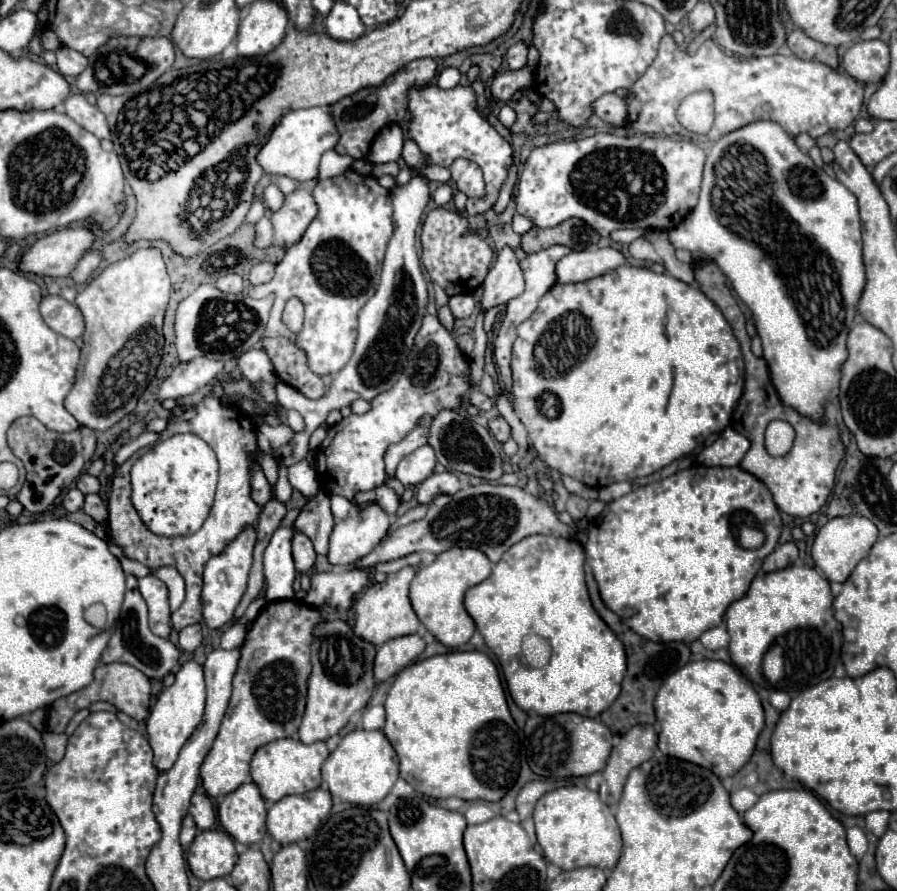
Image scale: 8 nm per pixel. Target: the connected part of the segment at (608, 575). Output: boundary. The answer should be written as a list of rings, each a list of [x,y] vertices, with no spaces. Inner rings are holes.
[[[698,465],[698,467],[678,471],[676,475],[670,475],[662,481],[640,487],[640,489],[636,489],[636,491],[632,491],[632,493],[616,499],[616,501],[610,501],[604,507],[602,515],[596,519],[596,523],[592,521],[588,525],[588,541],[586,541],[584,549],[586,549],[586,561],[592,567],[594,579],[598,583],[602,601],[606,603],[606,607],[610,607],[610,611],[614,611],[622,619],[622,623],[626,623],[632,631],[636,631],[638,635],[642,635],[650,641],[662,641],[662,643],[684,641],[684,643],[692,643],[704,631],[720,625],[728,605],[732,601],[744,597],[744,593],[748,591],[752,579],[760,571],[764,557],[770,555],[770,551],[774,551],[774,547],[778,545],[780,531],[782,531],[780,511],[778,511],[770,491],[768,491],[768,487],[760,479],[756,479],[748,471],[742,471],[740,467],[704,467],[704,465]]]

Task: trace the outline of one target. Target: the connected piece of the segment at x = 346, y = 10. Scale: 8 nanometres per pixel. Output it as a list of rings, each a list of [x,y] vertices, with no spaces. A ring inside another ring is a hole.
[[[334,3],[330,15],[326,17],[326,33],[338,41],[354,41],[366,31],[360,21],[358,11],[348,3]]]

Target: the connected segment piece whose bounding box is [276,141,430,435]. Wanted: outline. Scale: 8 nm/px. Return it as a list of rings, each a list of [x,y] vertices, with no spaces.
[[[404,141],[404,151],[402,157],[410,169],[416,171],[412,179],[404,187],[394,187],[392,189],[392,203],[394,203],[394,235],[388,243],[386,249],[386,259],[384,259],[384,269],[382,269],[382,279],[376,295],[366,303],[366,307],[360,311],[358,319],[358,339],[354,353],[350,361],[346,363],[344,369],[340,369],[326,395],[322,399],[306,399],[300,391],[294,391],[294,387],[278,381],[276,385],[276,397],[278,403],[284,409],[296,409],[304,421],[306,421],[306,431],[312,435],[322,423],[326,423],[326,417],[334,409],[342,409],[350,405],[356,399],[366,399],[372,401],[376,395],[390,391],[394,383],[400,379],[406,359],[414,347],[414,339],[420,331],[422,319],[426,315],[426,305],[428,305],[428,287],[424,281],[424,275],[420,271],[420,259],[416,253],[416,227],[422,219],[424,207],[430,201],[430,189],[428,189],[428,179],[422,175],[422,169],[428,165],[426,155],[418,149],[414,141]]]

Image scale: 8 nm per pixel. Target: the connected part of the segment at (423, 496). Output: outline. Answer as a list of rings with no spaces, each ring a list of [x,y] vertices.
[[[450,471],[434,473],[418,485],[416,499],[418,499],[418,503],[430,503],[434,497],[438,497],[442,493],[444,495],[454,495],[458,489],[460,489],[460,481],[456,479],[454,473],[450,473]]]

